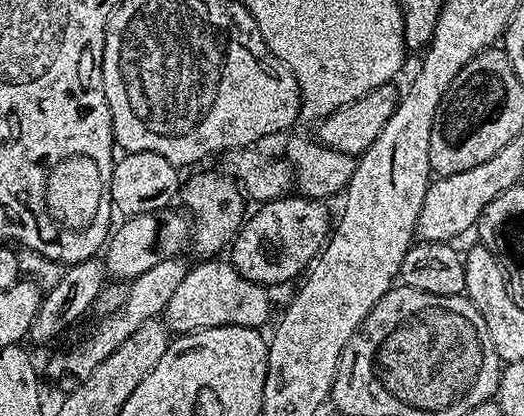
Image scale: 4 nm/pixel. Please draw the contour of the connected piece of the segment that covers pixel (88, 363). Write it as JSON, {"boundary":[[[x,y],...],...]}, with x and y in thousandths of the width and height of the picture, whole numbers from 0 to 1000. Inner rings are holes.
{"boundary":[[[336,618],[305,627],[302,637],[292,637],[292,647],[248,673],[240,683],[242,712],[235,731],[221,748],[191,755],[189,769],[176,781],[174,798],[153,825],[130,844],[116,846],[115,853],[101,856],[90,873],[90,892],[86,882],[88,909],[92,901],[113,921],[124,918],[126,911],[143,911],[141,916],[166,911],[170,897],[177,897],[177,887],[185,887],[185,877],[193,877],[193,868],[200,868],[200,858],[208,858],[208,849],[223,841],[244,810],[254,810],[254,800],[261,800],[261,791],[269,791],[277,772],[309,760],[330,704],[345,685],[345,675],[353,675],[359,649],[361,632],[355,632],[349,618]]]}

